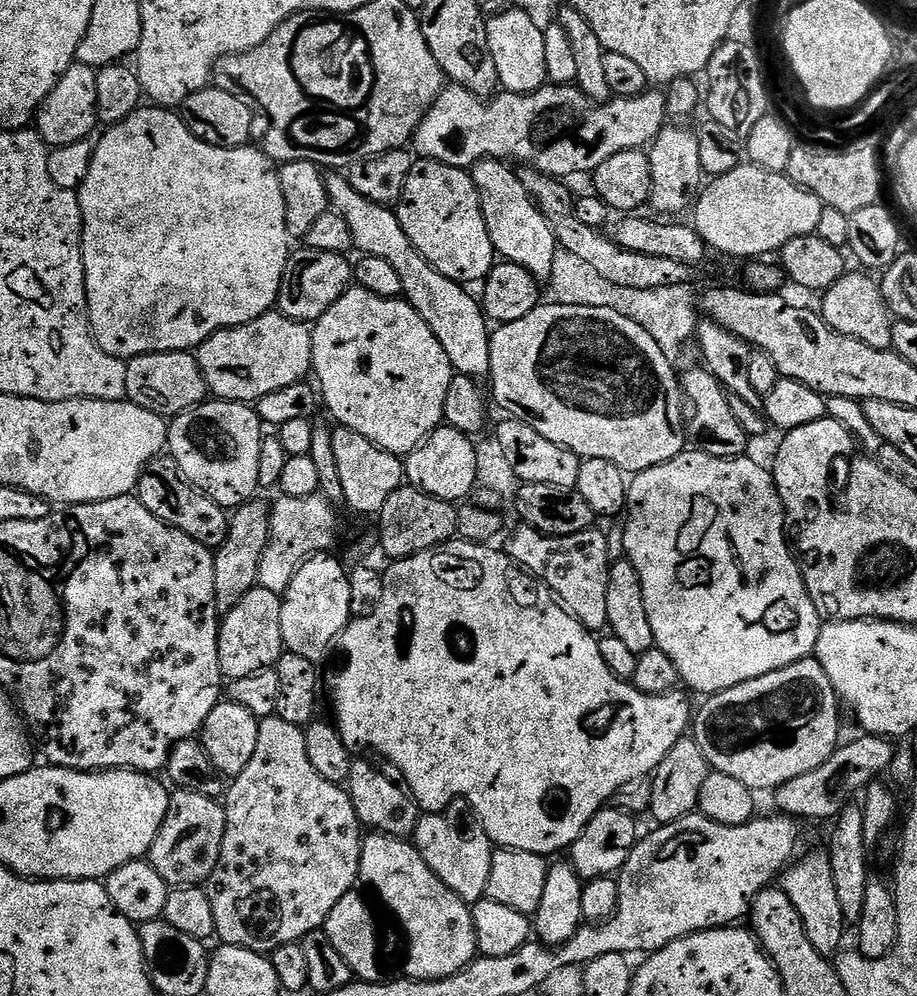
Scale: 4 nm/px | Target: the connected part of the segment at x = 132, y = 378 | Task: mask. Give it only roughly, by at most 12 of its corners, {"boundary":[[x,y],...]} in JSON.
{"boundary":[[191,351],[126,363],[126,398],[171,418],[205,403]]}

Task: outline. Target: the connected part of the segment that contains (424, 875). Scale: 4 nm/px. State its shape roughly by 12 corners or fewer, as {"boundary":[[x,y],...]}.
{"boundary":[[365,835],[359,879],[408,935],[407,979],[477,959],[471,907],[415,843]]}

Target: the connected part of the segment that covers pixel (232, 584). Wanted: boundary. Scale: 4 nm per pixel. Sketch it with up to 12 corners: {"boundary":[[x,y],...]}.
{"boundary":[[267,503],[231,513],[215,549],[217,613],[257,587],[272,513]]}

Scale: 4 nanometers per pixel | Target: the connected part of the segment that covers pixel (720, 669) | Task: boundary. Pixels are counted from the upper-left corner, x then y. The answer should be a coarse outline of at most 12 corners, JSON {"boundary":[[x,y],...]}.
{"boundary":[[772,473],[631,477],[623,555],[705,697],[815,653]]}

